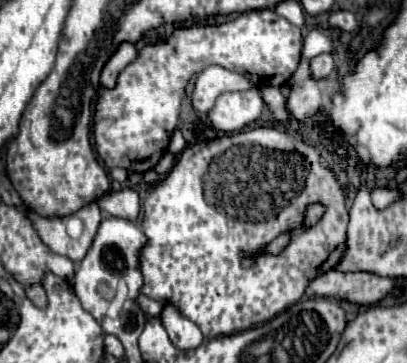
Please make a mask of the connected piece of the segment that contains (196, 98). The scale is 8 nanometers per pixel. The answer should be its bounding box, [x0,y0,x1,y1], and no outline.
[192,65,254,113]

